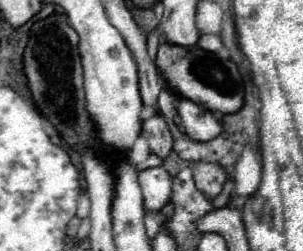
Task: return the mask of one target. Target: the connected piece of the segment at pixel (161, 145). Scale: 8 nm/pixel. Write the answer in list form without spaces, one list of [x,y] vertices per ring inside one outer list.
[[[156,114],[150,120],[144,120],[142,136],[148,140],[148,146],[150,146],[152,154],[156,154],[160,158],[166,158],[172,152],[172,142],[174,140],[172,140],[170,128],[166,124],[166,118],[162,114]]]

